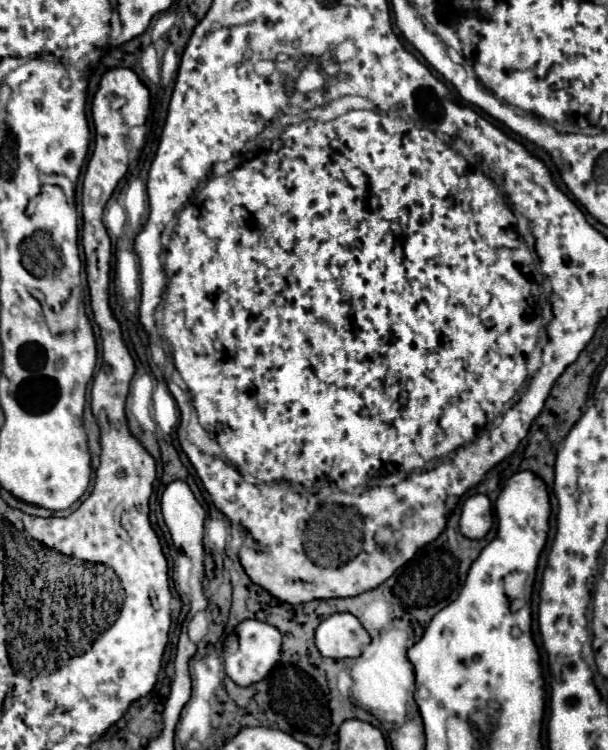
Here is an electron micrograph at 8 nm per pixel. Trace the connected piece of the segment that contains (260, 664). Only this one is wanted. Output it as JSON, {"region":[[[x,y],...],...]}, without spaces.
{"region":[[[259,620],[241,622],[235,628],[235,632],[227,636],[227,642],[225,642],[223,662],[225,662],[227,676],[239,686],[251,686],[263,680],[263,676],[267,676],[267,672],[271,672],[271,668],[279,662],[281,638],[283,638],[281,632],[267,622],[259,622]]]}

